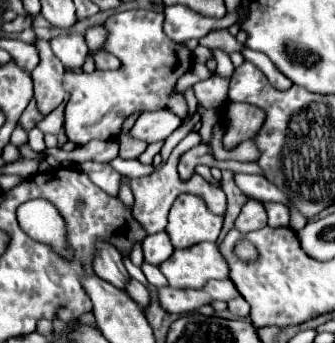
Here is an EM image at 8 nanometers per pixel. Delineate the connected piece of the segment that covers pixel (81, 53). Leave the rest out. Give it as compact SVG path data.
M61 34L49 40L51 50L69 68L81 68L87 56L87 44L81 34Z

